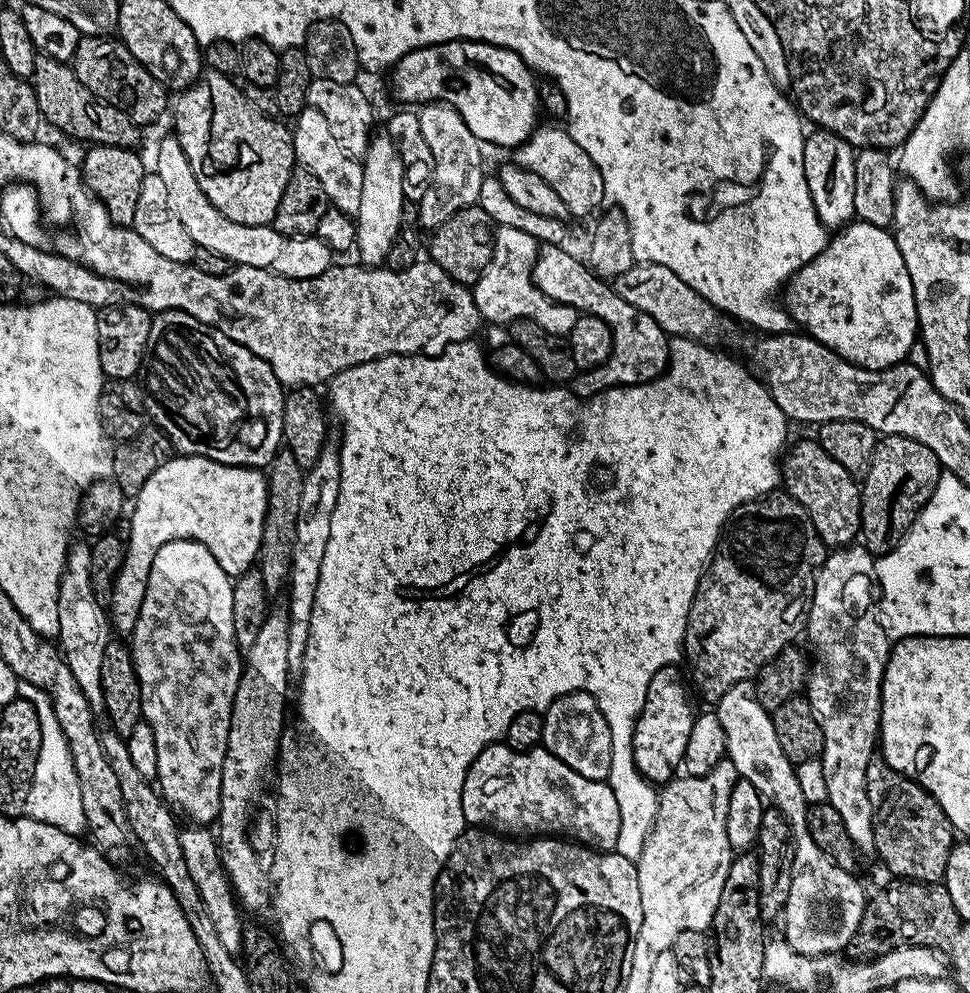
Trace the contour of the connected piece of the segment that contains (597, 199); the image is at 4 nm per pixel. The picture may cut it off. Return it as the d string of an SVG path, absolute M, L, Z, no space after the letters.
M552 122L546 124L545 128L544 125L537 126L526 140L516 145L514 163L519 168L538 174L538 178L542 178L542 182L546 182L546 186L550 186L550 190L554 190L554 194L558 194L558 198L566 202L573 217L591 217L606 200L602 174L598 174L598 166L594 166L590 154L586 154L586 150L582 150L582 146L574 142L567 127L557 126Z

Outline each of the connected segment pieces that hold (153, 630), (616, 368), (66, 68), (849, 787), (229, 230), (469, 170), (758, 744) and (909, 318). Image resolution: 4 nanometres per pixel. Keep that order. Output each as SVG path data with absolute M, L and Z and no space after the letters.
M175 540L166 542L154 554L154 562L150 566L150 574L146 582L146 594L142 598L142 610L138 614L136 629L130 634L130 647L134 666L136 667L136 677L140 683L140 697L142 698L143 719L154 730L154 742L158 746L158 770L156 780L158 781L158 791L164 797L165 804L171 806L177 813L180 812L196 826L208 826L219 817L220 803L222 802L222 764L226 758L226 738L230 730L230 714L234 706L234 694L238 690L240 681L240 670L242 667L242 649L236 645L234 638L234 590L232 585L233 577L218 566L218 558L210 554L206 546L202 546L196 540Z
M543 244L539 247L536 256L535 268L532 271L532 280L547 297L560 304L569 305L583 315L601 317L612 332L612 353L608 355L605 364L597 368L589 368L592 376L581 371L574 380L574 391L577 396L587 398L605 392L607 388L627 388L630 384L648 384L651 380L658 380L668 370L670 363L670 337L667 332L650 318L650 314L642 314L630 303L622 299L615 289L607 282L597 276L588 266L568 251L563 245Z
M37 55L34 70L30 77L32 89L38 98L38 110L45 125L53 124L60 132L73 136L76 140L89 140L89 145L118 146L119 148L137 147L141 129L122 110L105 104L103 100L90 99L86 86L78 82L76 71L67 63L54 58Z
M853 542L845 547L829 551L816 573L816 588L812 591L812 602L806 617L806 636L810 649L811 664L808 669L806 699L822 726L824 751L822 763L828 787L827 803L838 810L857 853L875 853L874 822L870 798L866 794L866 766L878 748L880 734L880 691L886 662L890 651L890 638L884 632L878 615L878 585L876 583L876 561L863 543Z
M175 135L168 137L160 144L156 152L156 168L154 175L162 178L166 186L170 206L186 226L186 234L196 243L197 249L205 248L214 254L222 254L233 265L254 266L255 268L269 268L280 276L287 276L289 280L313 280L327 268L333 267L334 253L322 242L319 236L284 236L275 228L263 224L262 226L242 226L238 222L230 222L219 210L202 194L202 186L198 186L198 178L194 178L194 170L190 170L188 159Z
M439 102L425 104L419 109L422 122L422 138L426 138L426 146L430 146L430 154L434 154L432 167L432 185L418 202L420 208L420 224L427 230L442 226L455 212L463 208L473 207L479 201L482 182L486 175L484 160L480 157L481 141L470 134L470 126L462 122L462 114L448 104Z
M743 680L735 684L726 694L722 694L720 700L715 701L714 711L718 722L722 722L722 734L726 734L726 746L724 751L726 759L734 762L734 770L738 770L741 780L750 782L757 788L760 795L765 798L772 796L771 803L784 815L792 832L796 836L796 853L794 854L794 882L790 886L790 898L784 907L782 925L784 924L783 939L788 941L794 951L808 956L830 955L843 953L848 944L855 938L859 923L866 903L864 888L855 879L853 873L842 870L830 857L821 850L810 838L808 833L808 810L810 805L806 798L802 798L802 786L798 786L796 777L796 765L786 754L782 754L782 745L778 743L778 734L774 734L774 722L772 713L758 702L756 686L752 680Z
M857 219L845 224L813 260L806 262L806 266L799 268L788 279L783 296L783 307L793 325L822 342L822 346L837 352L843 360L849 360L860 368L890 368L901 363L911 353L913 344L917 343L914 286L910 282L906 262L902 262L902 250L898 250L896 237L888 228L879 228Z

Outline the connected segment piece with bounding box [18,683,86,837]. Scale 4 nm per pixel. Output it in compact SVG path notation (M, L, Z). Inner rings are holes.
M26 683L19 685L18 696L19 699L29 700L34 710L38 710L38 722L42 730L42 746L38 750L36 776L32 779L30 794L26 794L24 816L30 820L46 822L58 830L69 832L71 836L79 837L85 831L86 824L86 817L82 812L81 791L66 738L54 716L52 700L38 686Z

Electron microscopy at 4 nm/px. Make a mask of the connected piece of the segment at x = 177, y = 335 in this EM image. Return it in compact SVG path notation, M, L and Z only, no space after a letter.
M157 312L153 315L152 325L150 326L150 338L146 342L144 351L144 367L142 369L142 387L144 389L144 401L148 407L147 419L155 427L162 429L170 438L173 449L177 453L186 456L201 456L210 458L214 462L223 464L232 464L235 468L254 468L257 470L267 469L276 453L282 447L284 435L282 434L282 410L284 409L285 389L282 387L280 380L274 374L274 370L262 358L258 358L246 346L234 342L222 330L211 328L206 322L198 322L185 312Z

